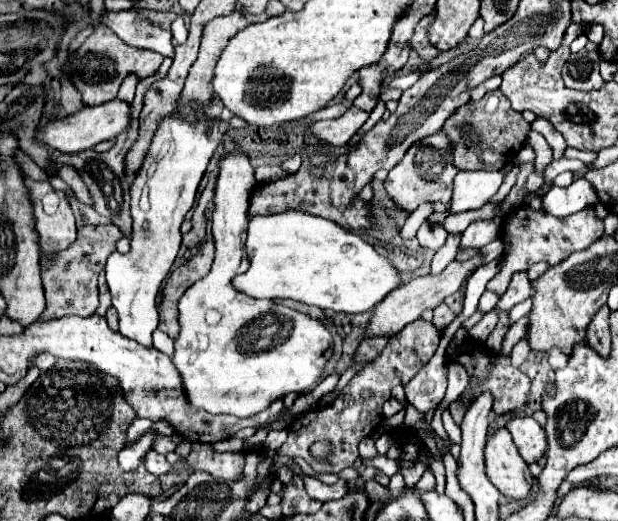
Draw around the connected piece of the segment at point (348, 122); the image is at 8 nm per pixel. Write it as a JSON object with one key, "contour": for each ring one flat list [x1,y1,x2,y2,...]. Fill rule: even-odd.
{"contour":[[350,107,342,117,332,119,332,121,316,121,310,125,310,133,332,147,344,147,350,137,366,123,368,113,358,109,358,107]]}

